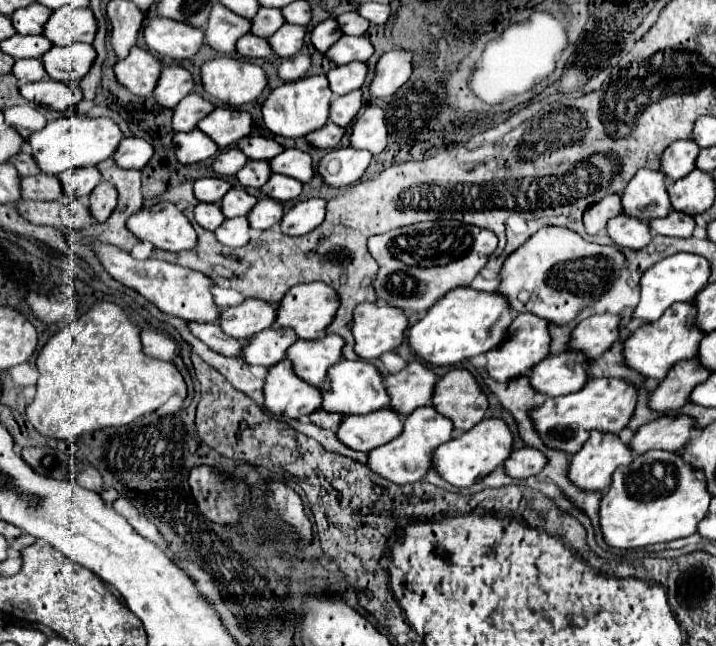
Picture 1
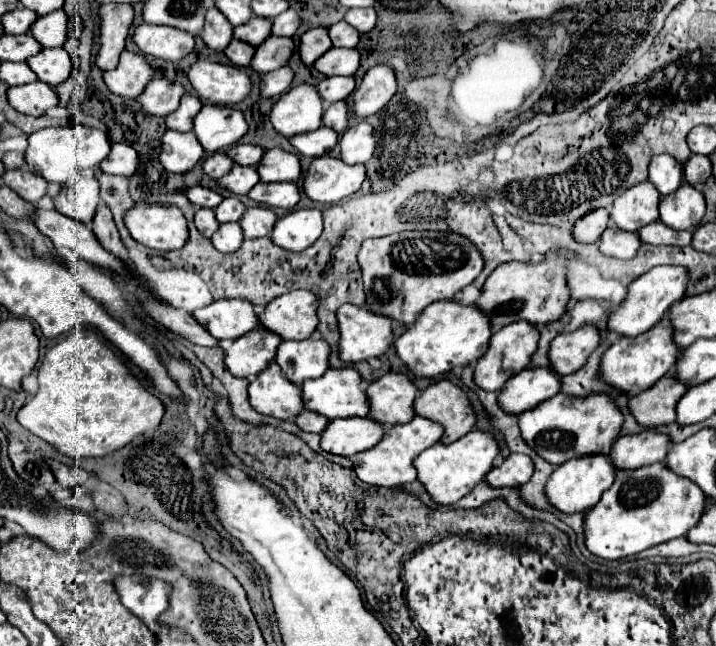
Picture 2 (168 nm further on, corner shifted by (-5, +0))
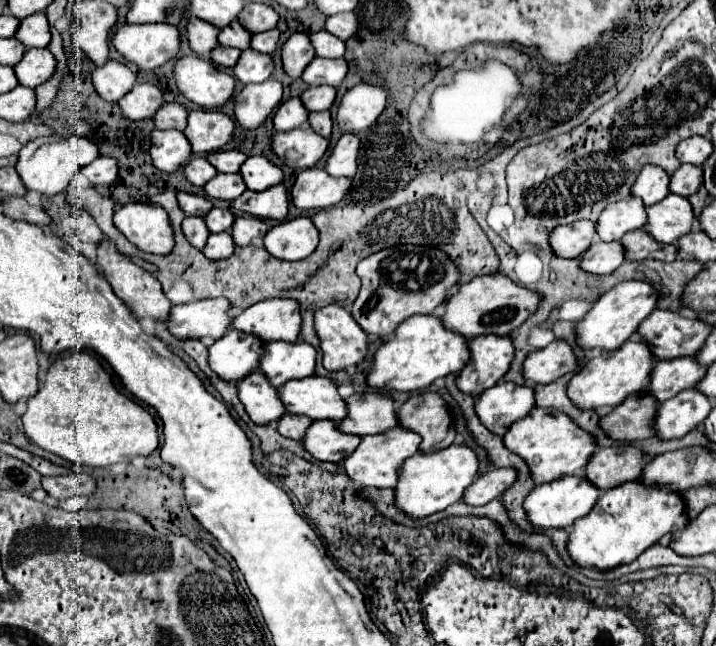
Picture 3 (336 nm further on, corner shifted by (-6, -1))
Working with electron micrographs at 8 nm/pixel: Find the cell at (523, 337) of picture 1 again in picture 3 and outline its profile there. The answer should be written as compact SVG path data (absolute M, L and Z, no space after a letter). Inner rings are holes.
M478 335L470 341L470 361L458 373L458 387L468 395L482 395L488 387L494 387L512 365L512 337Z

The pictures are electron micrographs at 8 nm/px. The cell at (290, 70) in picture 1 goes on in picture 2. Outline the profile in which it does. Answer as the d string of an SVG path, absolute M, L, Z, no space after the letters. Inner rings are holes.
M289 66L267 72L267 74L261 76L259 96L261 98L277 98L277 96L287 92L287 88L291 86L291 80L293 80L293 72L291 72Z

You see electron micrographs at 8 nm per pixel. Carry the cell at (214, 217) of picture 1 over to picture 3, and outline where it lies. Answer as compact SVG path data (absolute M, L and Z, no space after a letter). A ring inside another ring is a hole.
M188 215L182 223L184 235L186 239L196 247L196 249L204 249L204 243L208 241L208 227L204 227L204 217L196 217L196 215Z

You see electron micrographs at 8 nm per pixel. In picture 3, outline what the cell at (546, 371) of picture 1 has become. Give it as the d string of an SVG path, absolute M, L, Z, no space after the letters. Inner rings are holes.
M508 381L484 391L476 403L480 421L496 435L504 435L516 419L522 419L532 409L532 387Z

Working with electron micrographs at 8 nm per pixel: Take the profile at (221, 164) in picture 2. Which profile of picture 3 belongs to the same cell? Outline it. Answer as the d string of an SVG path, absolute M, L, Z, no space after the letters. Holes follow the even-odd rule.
M194 157L194 159L190 159L190 163L184 167L184 173L186 173L186 179L190 183L194 183L194 185L204 185L214 175L218 175L216 167L212 167L206 157Z

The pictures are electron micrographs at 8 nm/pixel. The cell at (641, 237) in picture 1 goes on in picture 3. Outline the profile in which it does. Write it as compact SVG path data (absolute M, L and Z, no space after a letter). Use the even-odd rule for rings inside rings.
M596 241L582 255L580 267L594 275L608 275L616 271L622 263L624 263L624 249L620 247L620 241L612 241L612 243Z

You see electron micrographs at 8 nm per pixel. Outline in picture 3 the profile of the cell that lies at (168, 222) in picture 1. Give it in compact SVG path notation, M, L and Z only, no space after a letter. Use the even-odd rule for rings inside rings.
M128 203L114 211L114 225L146 253L168 253L174 247L172 223L160 205Z

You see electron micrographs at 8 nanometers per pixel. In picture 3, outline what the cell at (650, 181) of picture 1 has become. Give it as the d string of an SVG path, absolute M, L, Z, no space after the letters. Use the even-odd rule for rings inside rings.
M636 197L610 203L596 221L598 237L602 241L620 241L624 233L644 227L644 211L644 203Z

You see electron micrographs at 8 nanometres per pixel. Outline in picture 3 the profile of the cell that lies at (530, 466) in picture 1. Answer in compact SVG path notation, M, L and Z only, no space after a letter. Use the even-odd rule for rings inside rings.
M512 467L492 469L482 473L466 491L462 501L468 505L486 505L488 501L500 497L516 481L516 471Z

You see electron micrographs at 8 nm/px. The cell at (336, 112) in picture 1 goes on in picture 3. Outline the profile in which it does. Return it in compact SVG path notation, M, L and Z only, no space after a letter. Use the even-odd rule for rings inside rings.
M320 111L320 113L310 113L310 127L320 133L322 137L332 135L332 115L330 111Z

